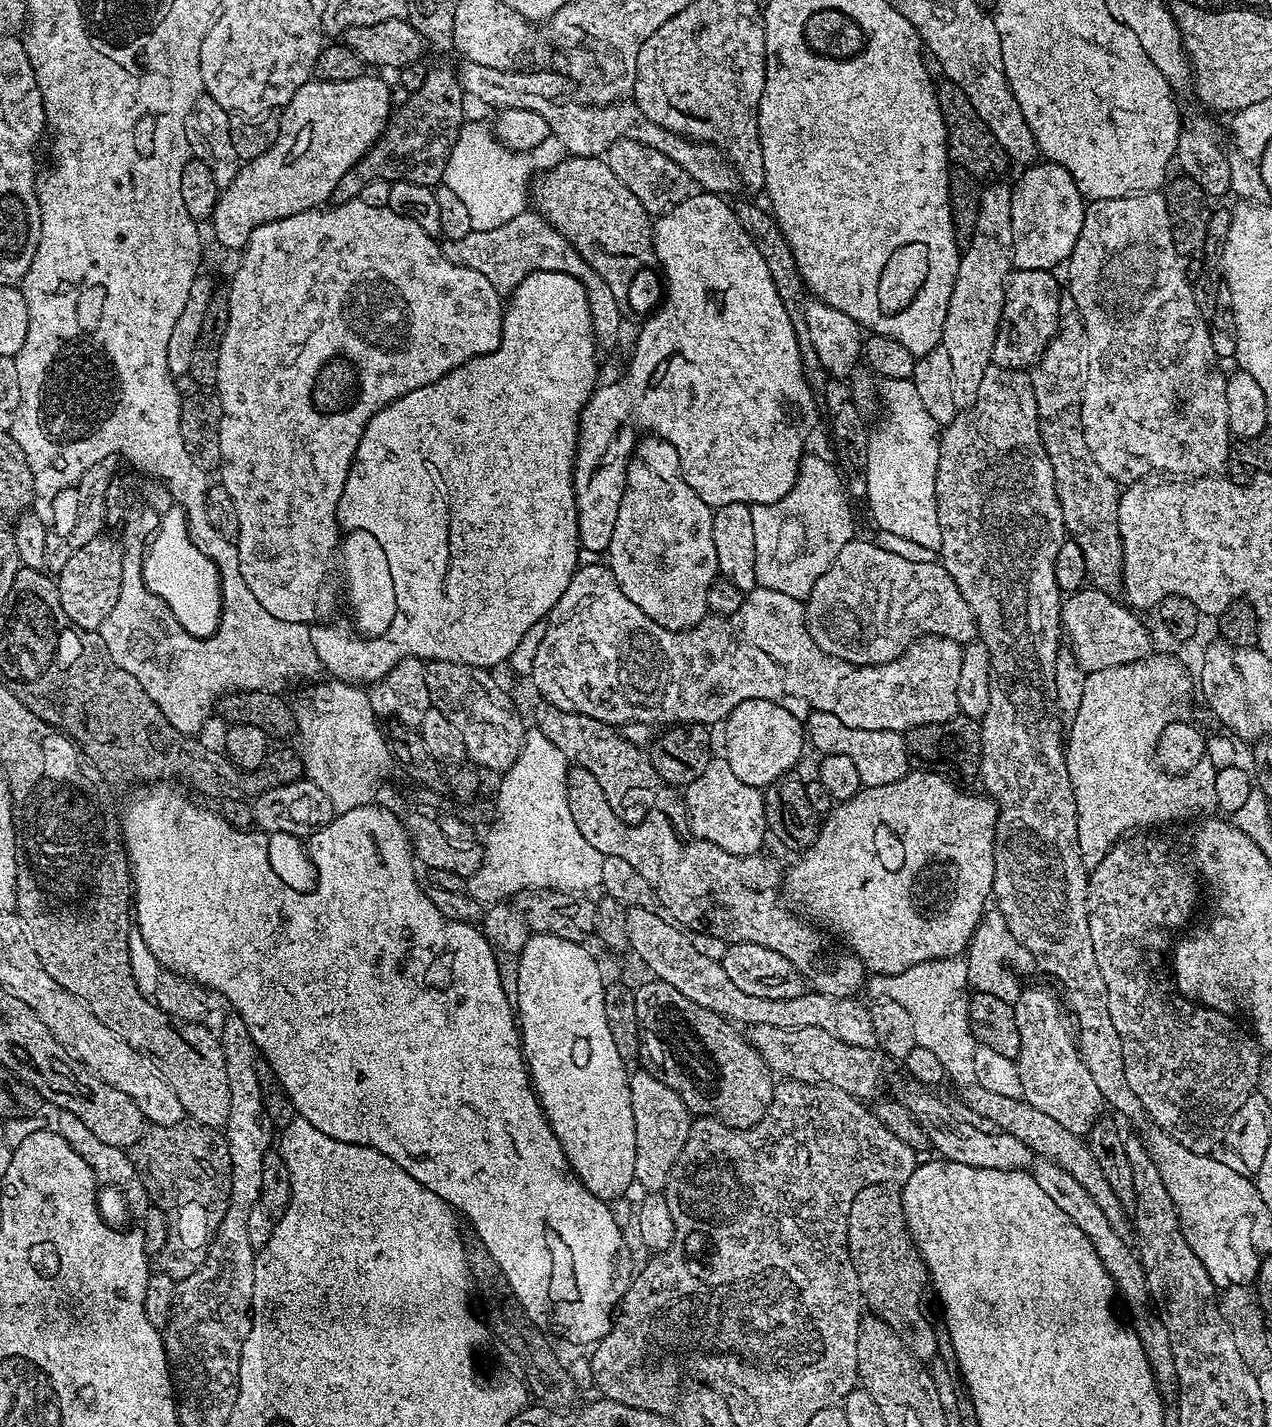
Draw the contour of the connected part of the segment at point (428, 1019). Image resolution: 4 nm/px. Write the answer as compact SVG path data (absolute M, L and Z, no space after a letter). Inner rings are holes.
M152 782L147 786L133 787L132 790L132 797L129 798L128 805L122 808L118 816L120 838L124 842L124 852L128 856L128 867L132 871L134 928L137 933L140 931L140 936L144 939L145 946L152 951L153 958L158 963L164 964L160 966L163 966L167 971L176 972L180 976L187 976L195 980L197 984L201 984L202 987L211 990L215 995L217 992L218 995L225 996L228 999L228 1004L232 1007L231 1011L235 1015L240 1016L242 1022L246 1022L246 1026L250 1030L250 1038L254 1042L257 1053L262 1057L263 1063L265 1060L272 1067L272 1072L276 1075L277 1080L275 1080L275 1083L279 1085L284 1095L290 1098L290 1102L296 1108L296 1114L299 1119L310 1122L310 1126L318 1126L318 1130L322 1130L322 1134L330 1134L330 1138L338 1138L338 1142L370 1146L374 1150L386 1154L386 1158L398 1162L398 1166L402 1166L402 1170L406 1170L406 1174L410 1174L410 1178L414 1178L422 1186L426 1186L426 1190L438 1194L438 1198L442 1198L442 1202L459 1213L461 1217L464 1215L468 1219L469 1226L473 1228L471 1231L474 1233L474 1236L480 1239L483 1245L486 1246L486 1249L490 1252L490 1258L494 1258L498 1262L498 1266L501 1267L502 1272L506 1276L506 1282L510 1282L511 1297L517 1299L520 1303L523 1316L529 1325L543 1325L542 1322L545 1316L554 1327L565 1328L568 1331L567 1339L577 1346L586 1346L583 1344L588 1344L587 1346L596 1345L612 1329L614 1313L618 1308L618 1289L630 1276L630 1271L628 1272L628 1268L630 1269L630 1257L624 1245L622 1234L618 1230L618 1222L614 1222L609 1205L605 1201L599 1200L594 1194L590 1194L590 1190L586 1190L586 1186L582 1186L582 1182L574 1174L574 1170L570 1166L570 1162L566 1158L566 1154L562 1150L562 1146L546 1118L544 1108L540 1104L540 1097L536 1095L536 1089L533 1088L528 1074L528 1062L524 1058L524 1050L520 1043L518 1016L514 1011L514 1004L510 999L509 989L508 992L504 989L504 980L500 977L500 964L496 961L496 956L498 957L497 949L493 948L492 943L482 935L481 929L475 923L452 921L450 918L446 918L445 914L440 914L435 909L434 903L430 902L425 889L416 881L417 865L414 863L412 842L408 838L405 821L401 817L399 820L392 813L395 811L391 807L381 806L379 803L358 806L356 809L346 811L346 813L333 815L329 824L322 826L317 832L313 832L311 836L307 837L306 849L316 871L316 888L310 893L302 894L296 893L289 886L284 885L277 874L274 874L274 870L270 868L270 862L267 861L268 837L265 833L259 830L243 832L242 829L235 828L226 817L219 816L218 813L211 812L208 808L199 808L198 805L192 804L191 798L193 799L193 797L183 787L177 786L172 782ZM320 1104L336 1104L336 1116L320 1116Z

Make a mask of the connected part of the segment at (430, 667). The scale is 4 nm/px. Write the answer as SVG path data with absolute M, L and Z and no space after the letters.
M430 660L424 669L432 707L444 713L453 731L460 736L467 759L473 765L481 764L493 768L497 774L503 773L518 758L526 731L519 714L511 708L512 700L504 693L503 686L489 669L466 666L462 662Z

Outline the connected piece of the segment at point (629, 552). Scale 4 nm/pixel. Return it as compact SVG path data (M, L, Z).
M651 434L637 439L632 457L628 459L628 473L622 494L622 506L618 506L618 518L614 518L614 534L606 553L606 563L611 568L622 594L649 616L658 626L671 632L685 632L702 622L709 615L706 594L718 579L718 553L714 550L713 509L702 502L700 495L690 487L680 468L680 455L668 440Z

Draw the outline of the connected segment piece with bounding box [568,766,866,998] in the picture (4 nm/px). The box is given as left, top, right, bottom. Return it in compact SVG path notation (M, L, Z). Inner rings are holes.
M572 766L568 769L568 805L570 818L574 818L574 826L578 826L578 834L582 834L582 838L586 838L586 842L590 842L590 846L594 846L594 850L605 857L626 858L626 862L630 862L630 866L634 866L634 870L638 870L638 874L650 882L659 907L677 925L688 930L701 928L714 939L724 940L725 945L757 944L766 946L766 950L778 950L778 954L794 962L794 966L804 976L807 987L813 992L846 998L855 997L859 993L856 991L865 987L866 969L862 961L844 947L839 939L833 938L815 923L801 918L789 907L782 895L782 868L774 861L767 860L764 854L730 854L706 841L702 844L680 844L680 840L672 836L672 826L664 824L664 816L650 816L652 820L641 819L637 824L627 824L620 820L621 813L610 806L594 775L584 768Z

